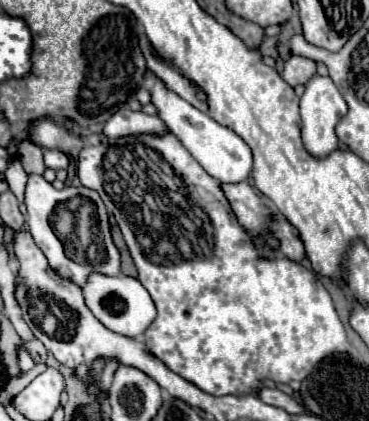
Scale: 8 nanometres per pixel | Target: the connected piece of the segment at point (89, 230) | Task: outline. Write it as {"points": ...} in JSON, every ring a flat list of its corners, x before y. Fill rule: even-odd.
{"points":[[30,176,26,184,26,206,28,206,28,230,36,246,44,252,50,268,82,286,90,272,102,272,108,276,120,274,120,254,112,242,110,232,98,232,100,226,108,224,108,212,100,196,84,186,68,186,56,190,42,176]]}

